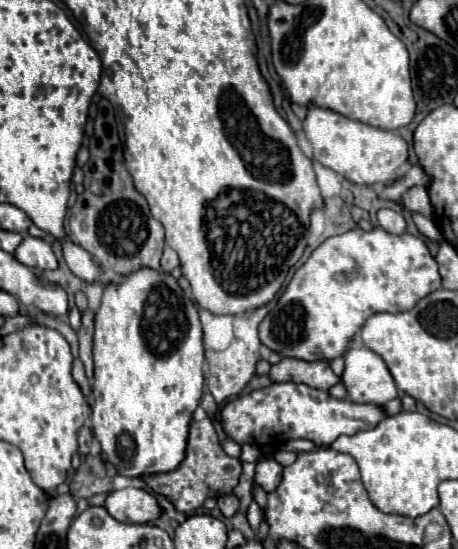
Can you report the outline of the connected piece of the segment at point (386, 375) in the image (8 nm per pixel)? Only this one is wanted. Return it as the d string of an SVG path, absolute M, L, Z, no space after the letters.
M360 334L350 341L343 358L345 367L341 382L354 403L384 405L398 397L396 383L386 363L380 359L380 355L362 345Z

